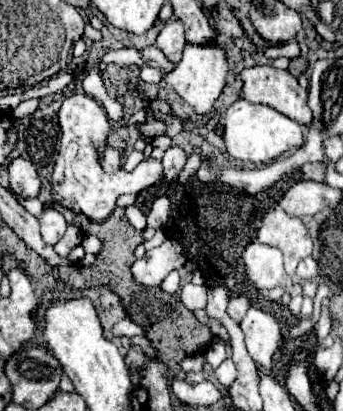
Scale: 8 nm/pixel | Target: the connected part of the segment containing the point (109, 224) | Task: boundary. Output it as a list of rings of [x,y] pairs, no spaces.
[[[116,207],[114,213],[104,223],[92,223],[86,215],[72,213],[72,211],[66,211],[66,219],[68,219],[68,223],[76,223],[78,227],[82,227],[84,233],[96,233],[96,237],[102,241],[102,249],[100,249],[96,261],[90,267],[62,265],[60,267],[62,281],[64,283],[68,281],[68,285],[76,287],[76,289],[110,285],[120,295],[120,299],[124,303],[124,309],[128,311],[130,319],[144,327],[146,337],[158,349],[158,359],[168,365],[170,375],[172,377],[186,377],[186,373],[182,373],[182,369],[180,369],[180,361],[184,357],[188,357],[188,355],[206,351],[208,343],[212,341],[212,333],[208,331],[208,327],[204,323],[200,323],[196,317],[192,317],[192,313],[182,305],[182,301],[178,301],[178,295],[168,295],[162,289],[142,287],[142,285],[138,285],[138,283],[132,281],[130,265],[136,259],[134,257],[134,249],[144,239],[142,239],[142,233],[136,231],[128,223],[128,219],[124,215],[124,209]]]

